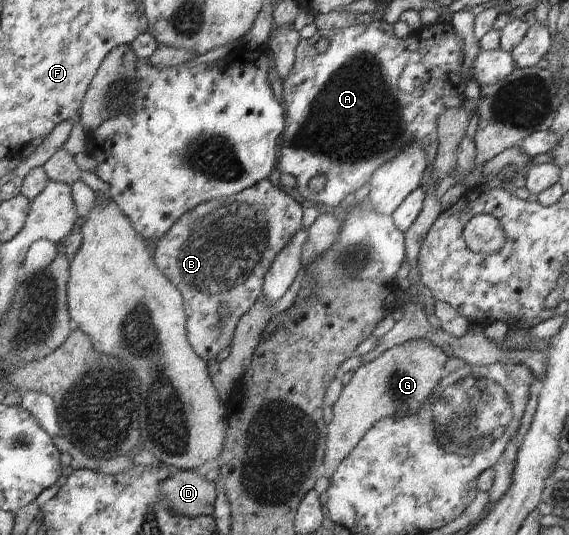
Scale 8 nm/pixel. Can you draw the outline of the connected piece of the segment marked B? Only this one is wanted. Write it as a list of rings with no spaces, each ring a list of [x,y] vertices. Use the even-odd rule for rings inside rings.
[[[267,179],[255,185],[250,185],[248,188],[242,189],[239,193],[213,198],[212,200],[196,205],[192,210],[185,212],[180,219],[169,228],[168,233],[160,237],[159,241],[152,246],[152,256],[154,257],[157,269],[181,292],[183,309],[187,318],[188,340],[191,347],[195,350],[195,353],[201,357],[201,359],[207,362],[209,359],[217,357],[225,347],[229,347],[229,345],[232,344],[234,331],[239,318],[244,313],[247,313],[247,311],[253,307],[257,298],[262,295],[264,275],[267,273],[269,267],[271,267],[275,256],[288,244],[291,236],[303,227],[301,224],[303,210],[304,207],[302,207],[297,200],[284,191],[281,191],[281,189],[277,188],[277,185],[273,185],[273,183]],[[223,303],[228,306],[228,312],[221,313],[221,311],[219,311],[219,307],[221,307]]]

